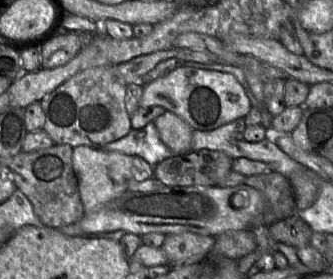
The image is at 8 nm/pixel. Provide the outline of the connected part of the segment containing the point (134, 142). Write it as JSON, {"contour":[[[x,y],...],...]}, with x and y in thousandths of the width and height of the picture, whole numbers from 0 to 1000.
{"contour":[[[462,437],[444,441],[423,462],[396,459],[378,487],[321,513],[306,530],[315,541],[417,559],[456,599],[523,556],[517,538],[483,505]]]}

